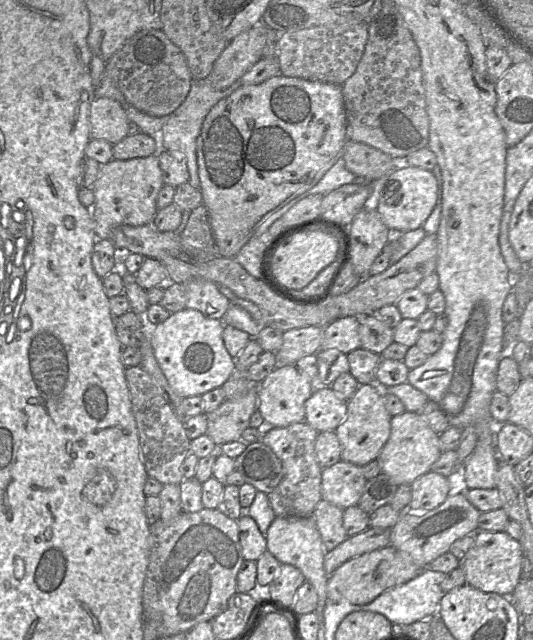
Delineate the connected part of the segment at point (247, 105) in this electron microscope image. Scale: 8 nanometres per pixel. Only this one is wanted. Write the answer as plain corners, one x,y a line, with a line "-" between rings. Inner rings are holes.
278,75
258,85
239,85
230,96
220,100
213,106
203,121
196,142
196,151
203,205
209,214
209,223
217,246
217,255
234,258
253,236
256,227
267,213
272,212
311,189
323,178
336,161
342,158
347,140
347,118
342,85
313,82
301,78

